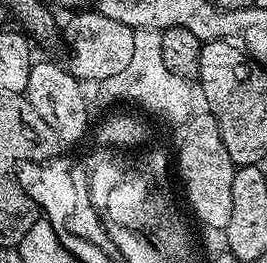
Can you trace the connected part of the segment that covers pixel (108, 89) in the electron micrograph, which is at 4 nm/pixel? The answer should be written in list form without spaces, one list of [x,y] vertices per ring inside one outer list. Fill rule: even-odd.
[[[137,30],[134,37],[133,56],[129,64],[121,72],[111,77],[99,80],[96,84],[94,97],[92,96],[91,114],[101,116],[103,111],[118,107],[120,103],[132,103],[162,120],[183,126],[191,119],[195,108],[193,87],[191,82],[170,72],[162,58],[160,32]]]

